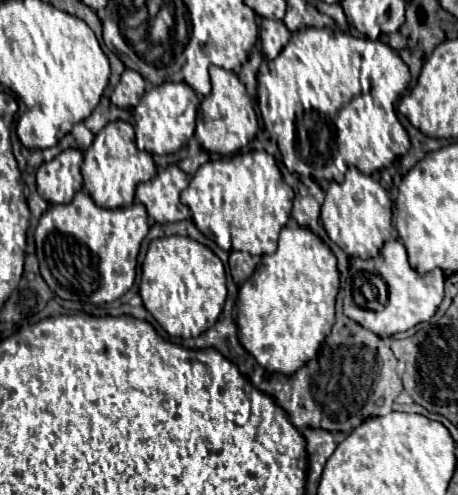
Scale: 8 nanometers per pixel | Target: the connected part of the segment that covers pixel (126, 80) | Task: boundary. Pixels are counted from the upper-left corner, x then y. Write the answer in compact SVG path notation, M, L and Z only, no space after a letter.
M126 69L126 71L122 73L120 83L114 87L110 99L112 99L112 103L114 103L116 107L132 111L132 109L138 105L138 101L140 101L140 97L144 95L144 91L146 91L146 81L144 81L144 77L142 77L138 71Z

